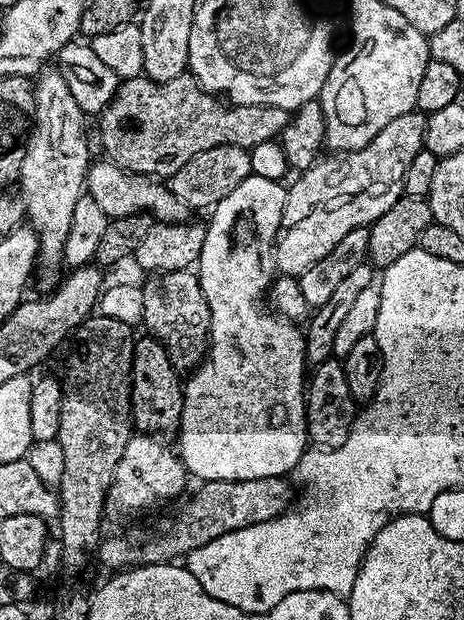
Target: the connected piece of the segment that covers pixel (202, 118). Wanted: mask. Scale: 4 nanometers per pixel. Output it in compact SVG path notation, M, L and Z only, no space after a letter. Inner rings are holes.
M142 74L118 83L111 102L99 114L99 123L104 155L117 167L150 178L168 178L203 150L228 144L251 149L259 142L277 140L290 115L288 108L228 104L213 93L204 92L192 74L162 84Z

